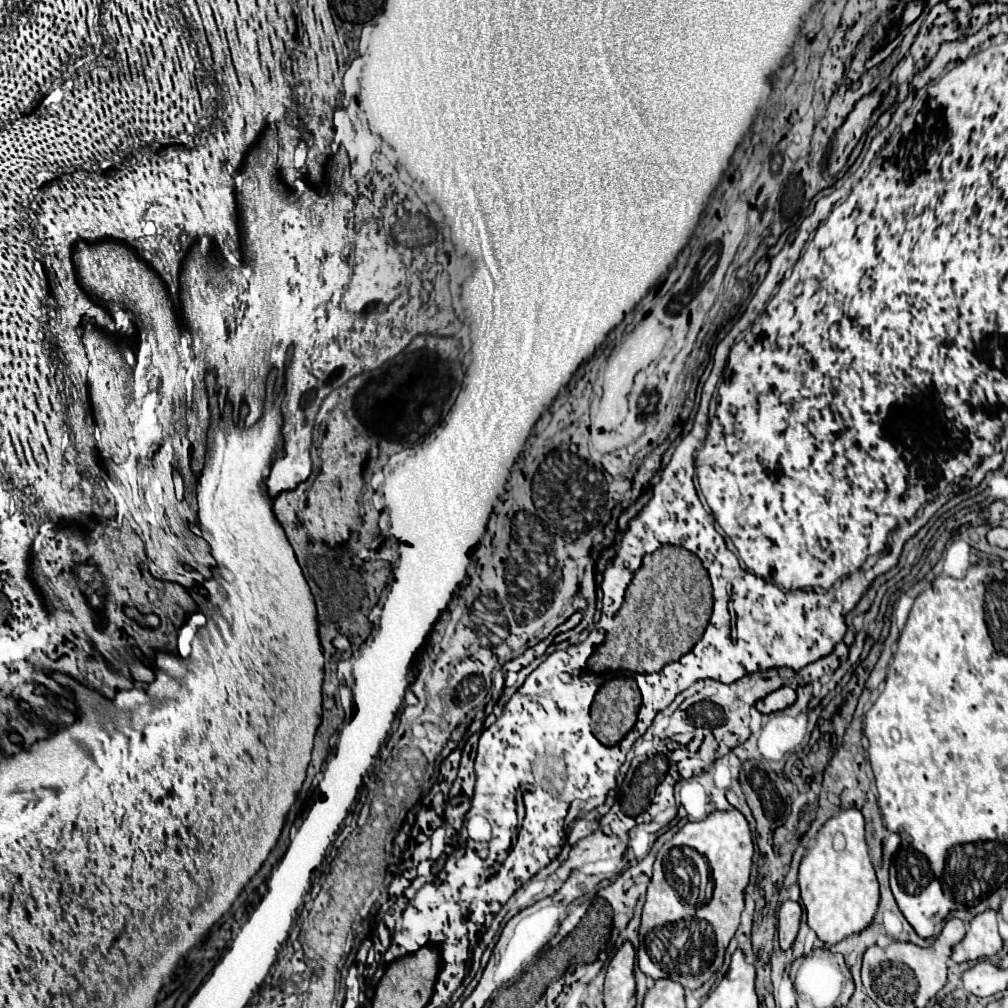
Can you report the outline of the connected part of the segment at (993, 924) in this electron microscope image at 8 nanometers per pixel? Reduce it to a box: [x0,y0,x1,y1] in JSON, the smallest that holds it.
[952,909,1002,963]

